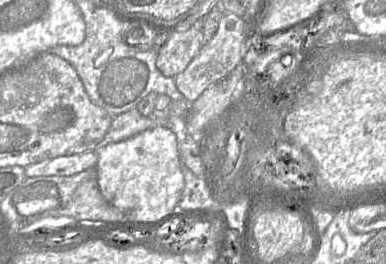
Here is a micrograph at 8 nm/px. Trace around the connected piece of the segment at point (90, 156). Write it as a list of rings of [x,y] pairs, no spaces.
[[[87,151],[69,156],[45,159],[30,164],[24,167],[24,169],[28,178],[39,176],[72,176],[89,168],[95,168],[97,161],[97,151]]]

